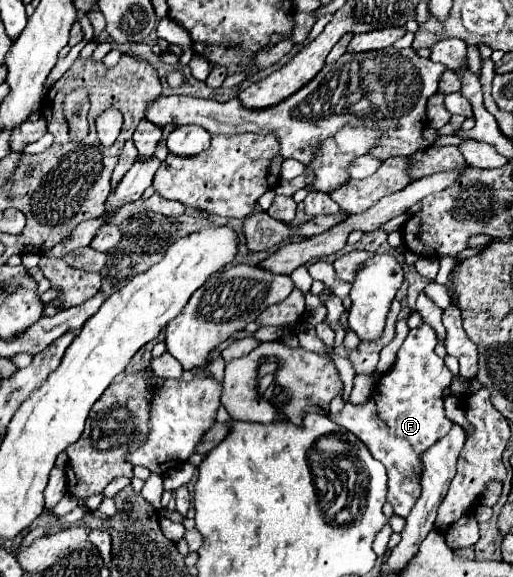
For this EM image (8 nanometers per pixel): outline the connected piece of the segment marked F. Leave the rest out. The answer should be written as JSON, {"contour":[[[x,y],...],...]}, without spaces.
{"contour":[[[421,324],[419,328],[409,330],[405,342],[401,344],[401,348],[397,352],[397,364],[381,376],[380,381],[382,382],[377,384],[377,390],[371,396],[371,400],[363,406],[345,404],[339,414],[329,414],[335,424],[353,432],[369,448],[373,458],[377,458],[379,462],[385,464],[387,476],[389,476],[387,502],[393,506],[393,512],[397,516],[403,516],[403,518],[409,516],[409,512],[411,512],[411,508],[417,502],[419,492],[421,492],[421,486],[419,486],[419,474],[421,474],[419,452],[429,448],[439,438],[443,438],[451,430],[451,424],[453,424],[451,420],[447,420],[445,410],[443,410],[443,390],[451,384],[453,374],[443,364],[443,358],[439,358],[435,354],[435,344],[437,344],[437,336],[435,336],[435,330],[429,324]]]}

